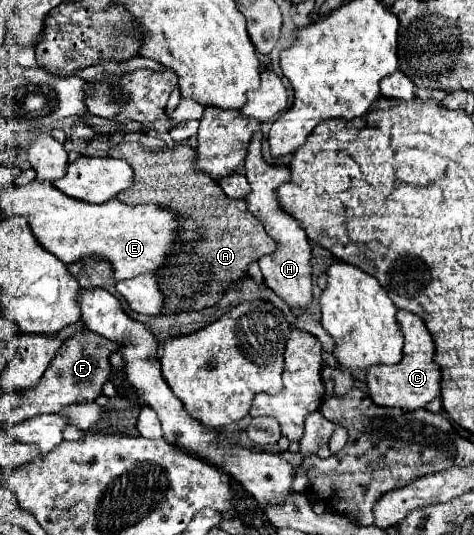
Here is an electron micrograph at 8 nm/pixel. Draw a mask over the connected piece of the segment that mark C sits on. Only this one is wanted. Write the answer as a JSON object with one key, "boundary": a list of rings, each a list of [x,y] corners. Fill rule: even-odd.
{"boundary":[[[398,310],[396,318],[404,336],[402,360],[394,366],[372,366],[368,370],[368,390],[378,406],[418,410],[440,396],[440,366],[434,362],[434,342],[422,318],[406,310]]]}

